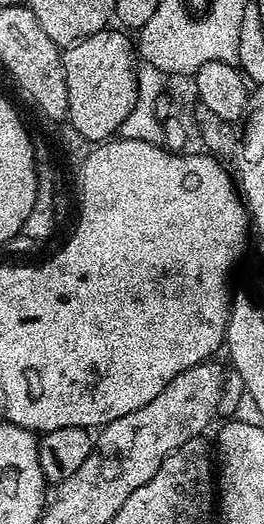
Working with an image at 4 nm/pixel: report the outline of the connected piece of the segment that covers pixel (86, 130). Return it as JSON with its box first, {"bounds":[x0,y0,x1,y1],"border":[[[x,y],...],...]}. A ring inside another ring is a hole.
{"bounds":[62,26,138,142],"border":[[[109,26],[98,34],[90,34],[71,45],[62,56],[68,99],[67,123],[91,142],[113,139],[136,100],[138,56],[134,51],[134,40],[128,37],[131,35],[127,31],[115,32],[114,29]]]}

